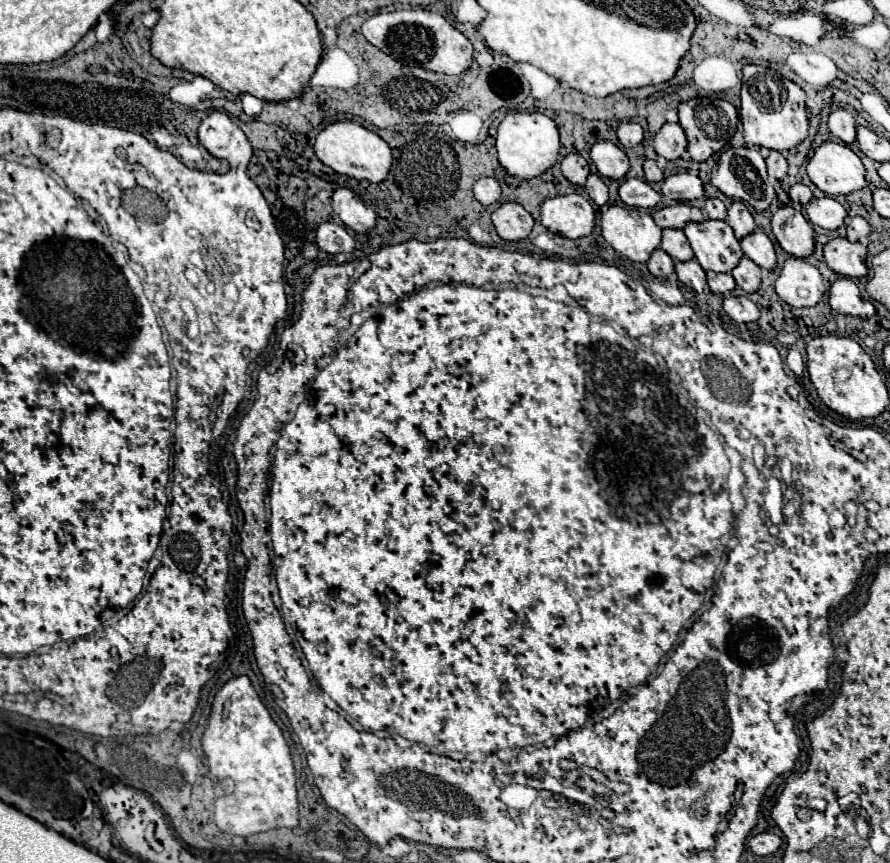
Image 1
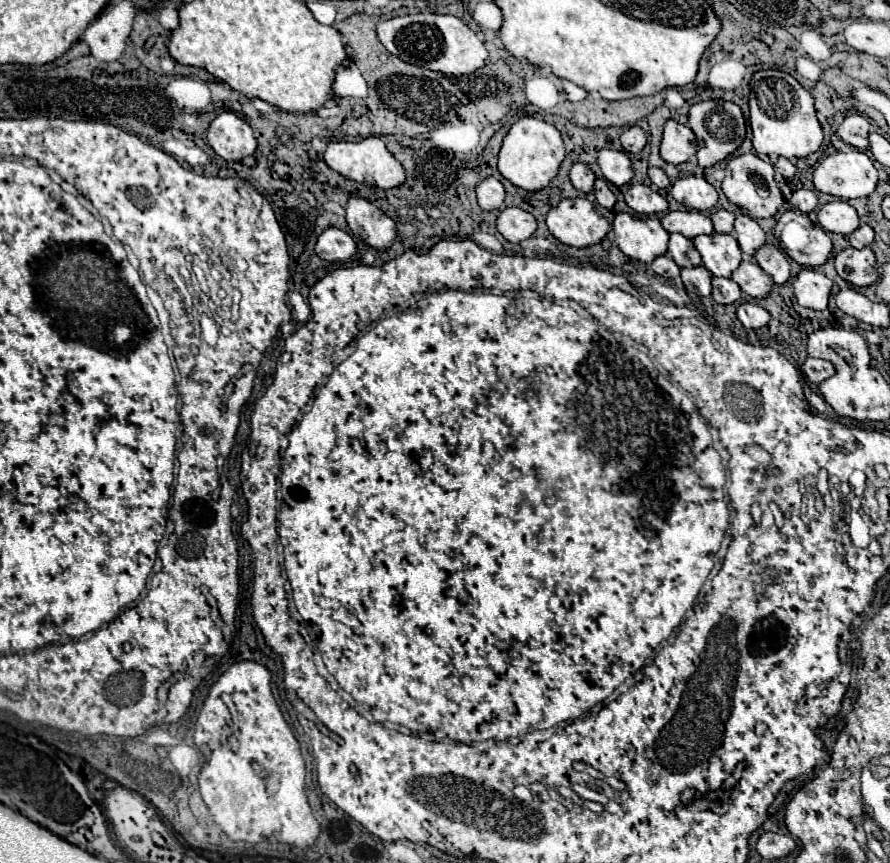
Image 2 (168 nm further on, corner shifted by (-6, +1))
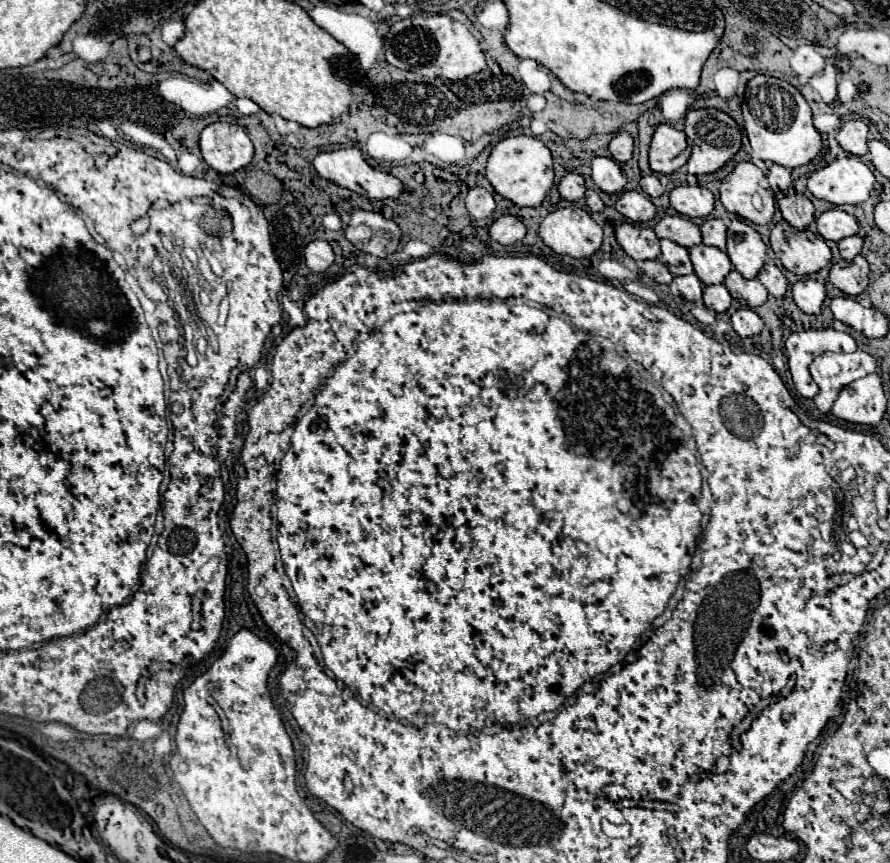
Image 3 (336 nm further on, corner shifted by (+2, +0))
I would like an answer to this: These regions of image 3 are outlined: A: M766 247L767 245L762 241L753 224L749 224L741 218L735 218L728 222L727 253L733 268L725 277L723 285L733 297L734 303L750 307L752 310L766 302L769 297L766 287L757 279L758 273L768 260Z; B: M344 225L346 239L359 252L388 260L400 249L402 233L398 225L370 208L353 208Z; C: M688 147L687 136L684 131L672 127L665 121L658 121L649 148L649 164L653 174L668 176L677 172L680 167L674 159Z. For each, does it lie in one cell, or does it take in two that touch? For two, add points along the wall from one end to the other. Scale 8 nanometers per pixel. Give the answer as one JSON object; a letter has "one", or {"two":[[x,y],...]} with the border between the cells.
{"A":{"two":[[733,268],[735,267],[747,278],[756,278]]},"B":"one","C":"one"}

